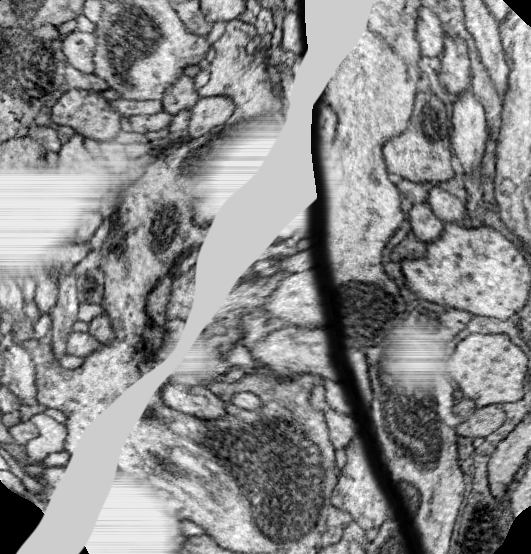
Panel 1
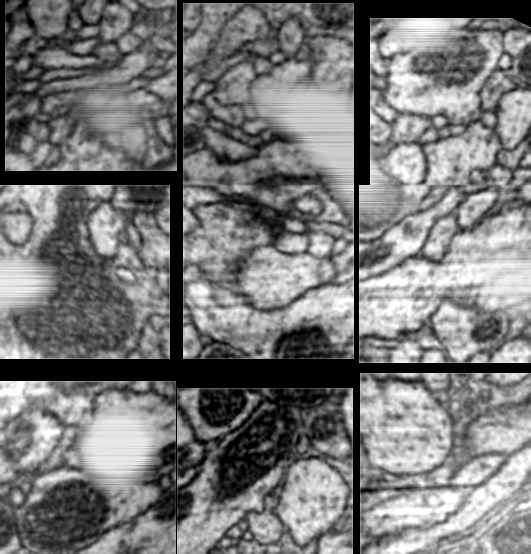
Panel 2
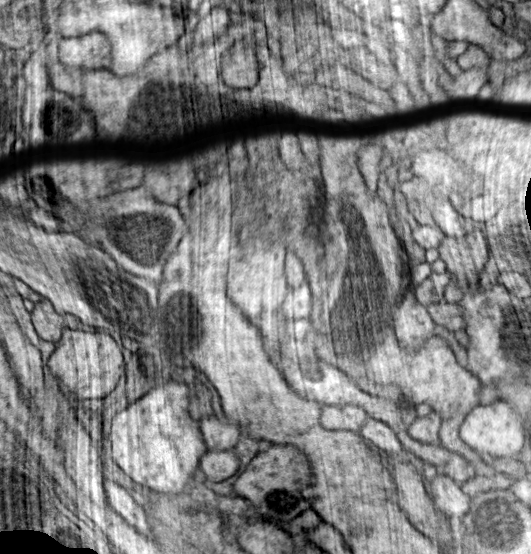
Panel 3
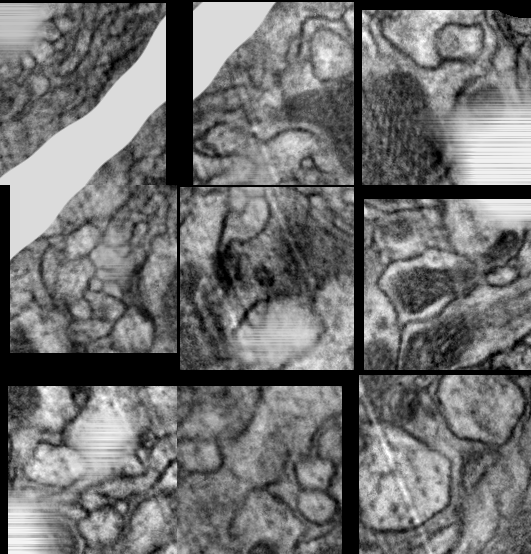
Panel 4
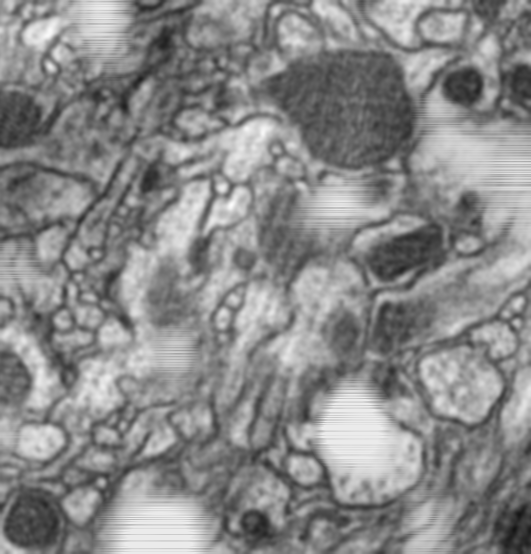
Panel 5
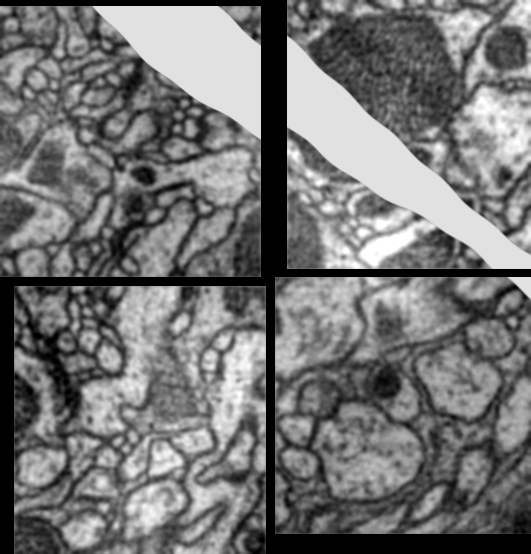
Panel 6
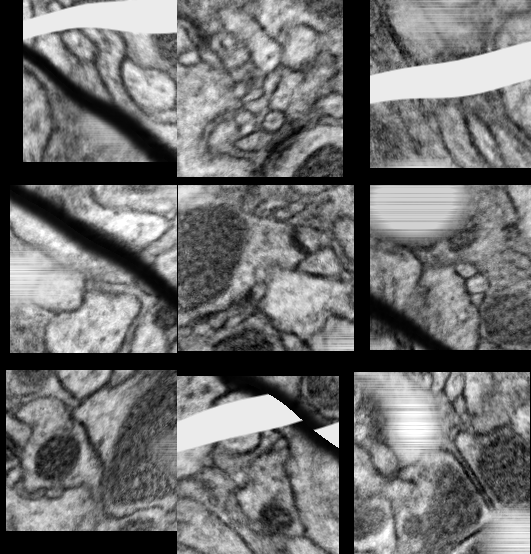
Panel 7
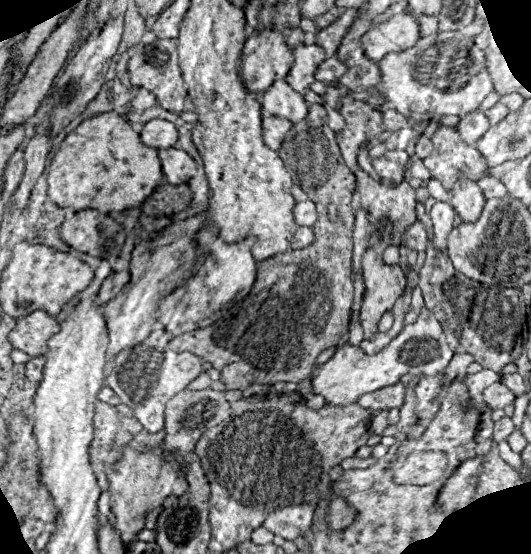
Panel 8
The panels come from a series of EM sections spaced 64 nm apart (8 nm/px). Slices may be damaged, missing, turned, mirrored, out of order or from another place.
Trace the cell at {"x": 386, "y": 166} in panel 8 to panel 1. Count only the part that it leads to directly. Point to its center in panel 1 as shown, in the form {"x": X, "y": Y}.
{"x": 209, "y": 113}

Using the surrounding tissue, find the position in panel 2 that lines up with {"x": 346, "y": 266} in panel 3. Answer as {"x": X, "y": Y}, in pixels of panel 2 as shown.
{"x": 320, "y": 191}

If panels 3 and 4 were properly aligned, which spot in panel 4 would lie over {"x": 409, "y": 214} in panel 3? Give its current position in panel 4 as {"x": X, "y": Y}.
{"x": 128, "y": 241}

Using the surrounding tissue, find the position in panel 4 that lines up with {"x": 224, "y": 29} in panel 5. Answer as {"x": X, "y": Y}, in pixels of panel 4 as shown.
{"x": 260, "y": 48}

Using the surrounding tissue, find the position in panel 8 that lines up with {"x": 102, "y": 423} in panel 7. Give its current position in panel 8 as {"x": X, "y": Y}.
{"x": 221, "y": 521}

